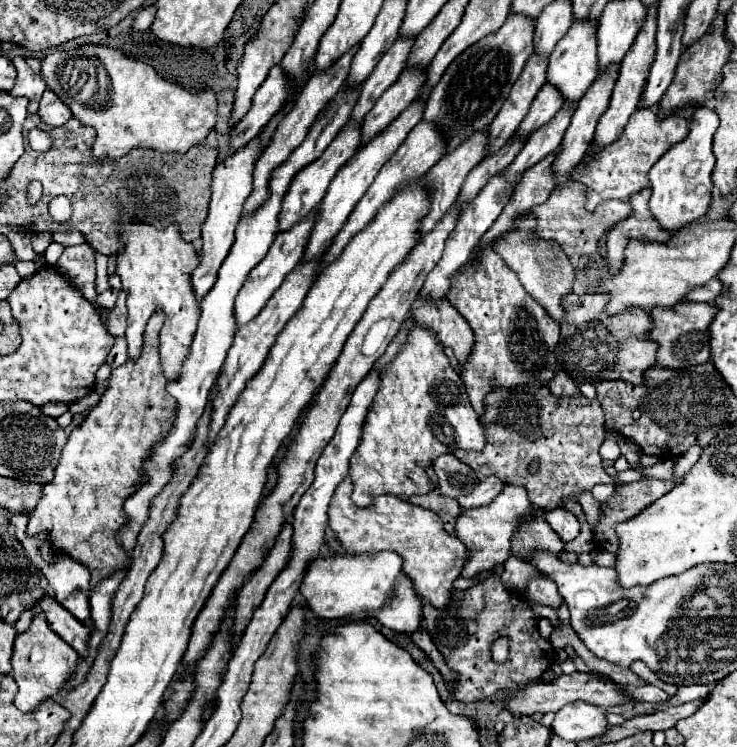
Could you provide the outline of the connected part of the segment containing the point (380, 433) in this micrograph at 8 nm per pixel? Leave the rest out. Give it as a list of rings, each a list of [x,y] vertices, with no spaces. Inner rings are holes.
[[[415,325],[409,333],[407,343],[393,359],[391,367],[381,375],[381,387],[373,399],[369,415],[363,425],[363,437],[357,447],[357,453],[351,457],[349,475],[353,479],[355,491],[353,501],[359,507],[369,507],[379,495],[395,495],[409,499],[413,495],[425,495],[431,489],[431,479],[425,469],[441,455],[453,453],[455,449],[475,449],[485,447],[483,425],[477,419],[477,413],[469,405],[465,385],[457,369],[451,367],[449,359],[443,353],[443,347],[437,343],[429,329]]]

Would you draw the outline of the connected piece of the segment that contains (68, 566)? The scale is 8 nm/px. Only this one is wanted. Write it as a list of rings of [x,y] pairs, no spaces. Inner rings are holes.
[[[13,513],[15,515],[15,537],[23,543],[27,557],[35,563],[35,567],[47,577],[49,581],[49,591],[53,593],[53,597],[65,607],[69,609],[79,621],[89,621],[89,571],[85,569],[85,565],[81,565],[79,561],[73,561],[73,557],[57,557],[57,561],[53,561],[53,565],[49,565],[49,561],[45,561],[41,557],[41,547],[47,543],[49,533],[37,533],[37,537],[29,537],[25,531],[27,525],[27,513]]]

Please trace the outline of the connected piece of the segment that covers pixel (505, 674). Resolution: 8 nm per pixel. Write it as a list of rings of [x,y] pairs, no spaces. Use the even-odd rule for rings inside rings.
[[[493,575],[467,591],[453,591],[453,601],[447,607],[437,609],[429,601],[423,601],[423,625],[449,669],[457,671],[453,695],[463,703],[483,701],[499,691],[527,687],[539,681],[541,675],[555,663],[555,649],[541,637],[537,617],[525,595],[505,589],[501,579]],[[499,635],[507,635],[511,639],[509,659],[501,665],[491,661],[489,653],[491,641]]]

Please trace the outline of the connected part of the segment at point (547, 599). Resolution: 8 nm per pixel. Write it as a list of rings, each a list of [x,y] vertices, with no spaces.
[[[531,579],[527,589],[525,589],[525,595],[535,601],[535,603],[541,603],[541,605],[547,605],[555,611],[559,611],[561,603],[563,603],[563,597],[559,595],[557,591],[557,585],[551,581],[551,579]]]

